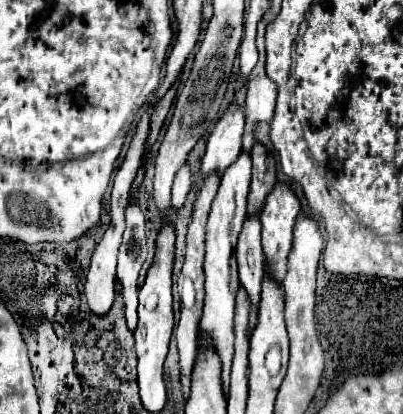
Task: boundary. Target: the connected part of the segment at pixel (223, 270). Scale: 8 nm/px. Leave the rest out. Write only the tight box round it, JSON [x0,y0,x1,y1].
[200,151,250,393]

